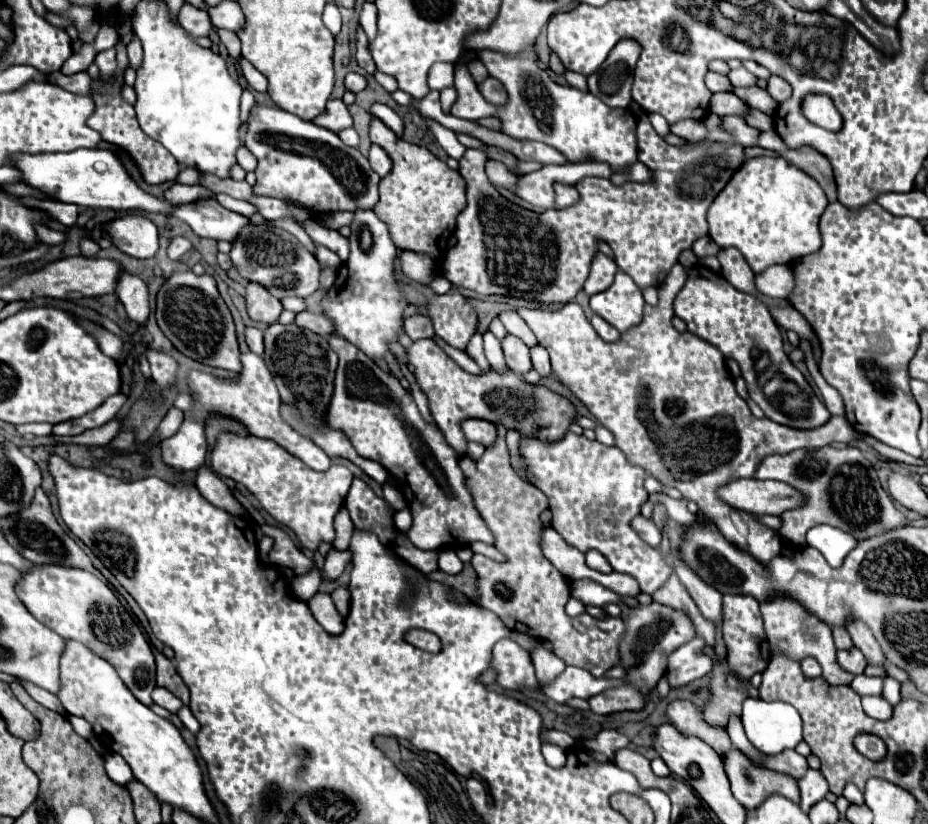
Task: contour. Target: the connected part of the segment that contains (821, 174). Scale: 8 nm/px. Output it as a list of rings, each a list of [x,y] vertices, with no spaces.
[[[810,149],[810,151],[778,151],[778,153],[782,157],[786,157],[790,163],[794,163],[798,169],[808,173],[810,177],[814,177],[820,183],[820,187],[824,189],[830,203],[836,201],[834,173],[832,173],[832,167],[824,155],[820,155],[814,149]]]

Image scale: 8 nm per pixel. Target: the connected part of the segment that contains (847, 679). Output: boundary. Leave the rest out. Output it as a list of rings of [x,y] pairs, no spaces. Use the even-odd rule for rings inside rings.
[[[772,597],[772,601],[760,603],[760,613],[764,619],[764,629],[766,629],[772,653],[788,653],[796,661],[802,661],[812,655],[822,665],[822,677],[830,685],[850,685],[852,683],[854,675],[844,671],[836,661],[836,649],[852,647],[852,639],[844,627],[832,627],[830,631],[830,627],[824,625],[824,621],[820,621],[818,617],[812,617],[812,613],[808,613],[808,609],[804,609],[798,601],[792,601],[792,597]]]

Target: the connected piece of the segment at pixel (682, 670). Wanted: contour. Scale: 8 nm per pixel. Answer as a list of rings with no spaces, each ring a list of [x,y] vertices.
[[[694,637],[692,641],[680,645],[668,657],[666,679],[672,689],[686,687],[710,673],[710,655],[704,653],[704,645],[696,645],[696,639],[702,637]]]

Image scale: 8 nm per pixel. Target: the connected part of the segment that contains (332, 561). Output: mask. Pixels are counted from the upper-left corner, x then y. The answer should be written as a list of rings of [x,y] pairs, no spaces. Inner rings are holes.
[[[332,549],[328,553],[328,557],[326,557],[326,567],[320,571],[322,579],[336,581],[340,577],[340,573],[344,571],[348,561],[350,561],[350,551],[336,551],[336,549]]]

